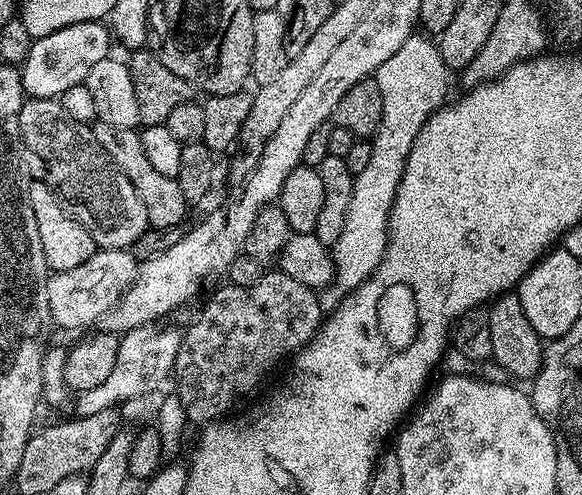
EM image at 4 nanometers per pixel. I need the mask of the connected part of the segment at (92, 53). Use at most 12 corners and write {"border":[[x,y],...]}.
{"border":[[101,21],[35,39],[25,95],[58,98],[109,57]]}

